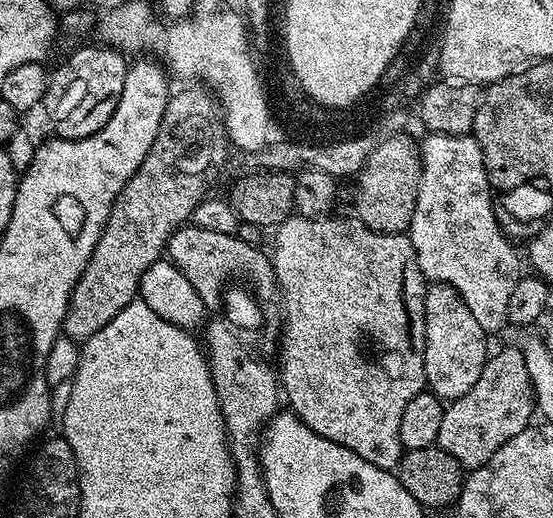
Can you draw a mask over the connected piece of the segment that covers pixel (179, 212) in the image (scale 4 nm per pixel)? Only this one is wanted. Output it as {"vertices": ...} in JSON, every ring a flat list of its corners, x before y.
{"vertices":[[183,85,176,95,174,92,168,98,157,137,145,161,141,161,137,173,129,177,125,189,121,189,117,201,111,207,109,221,103,226,101,237,69,297,62,334,76,341,86,341,93,337,93,333,97,333,97,329,105,329,105,325,109,325,109,321,113,321,113,317,117,317,117,313,125,309,125,305,136,302,143,271,164,258,172,233,184,226,190,220,194,208,208,198,207,182,226,161,227,151,229,152,227,127,223,124,221,108,215,96,202,85]]}

